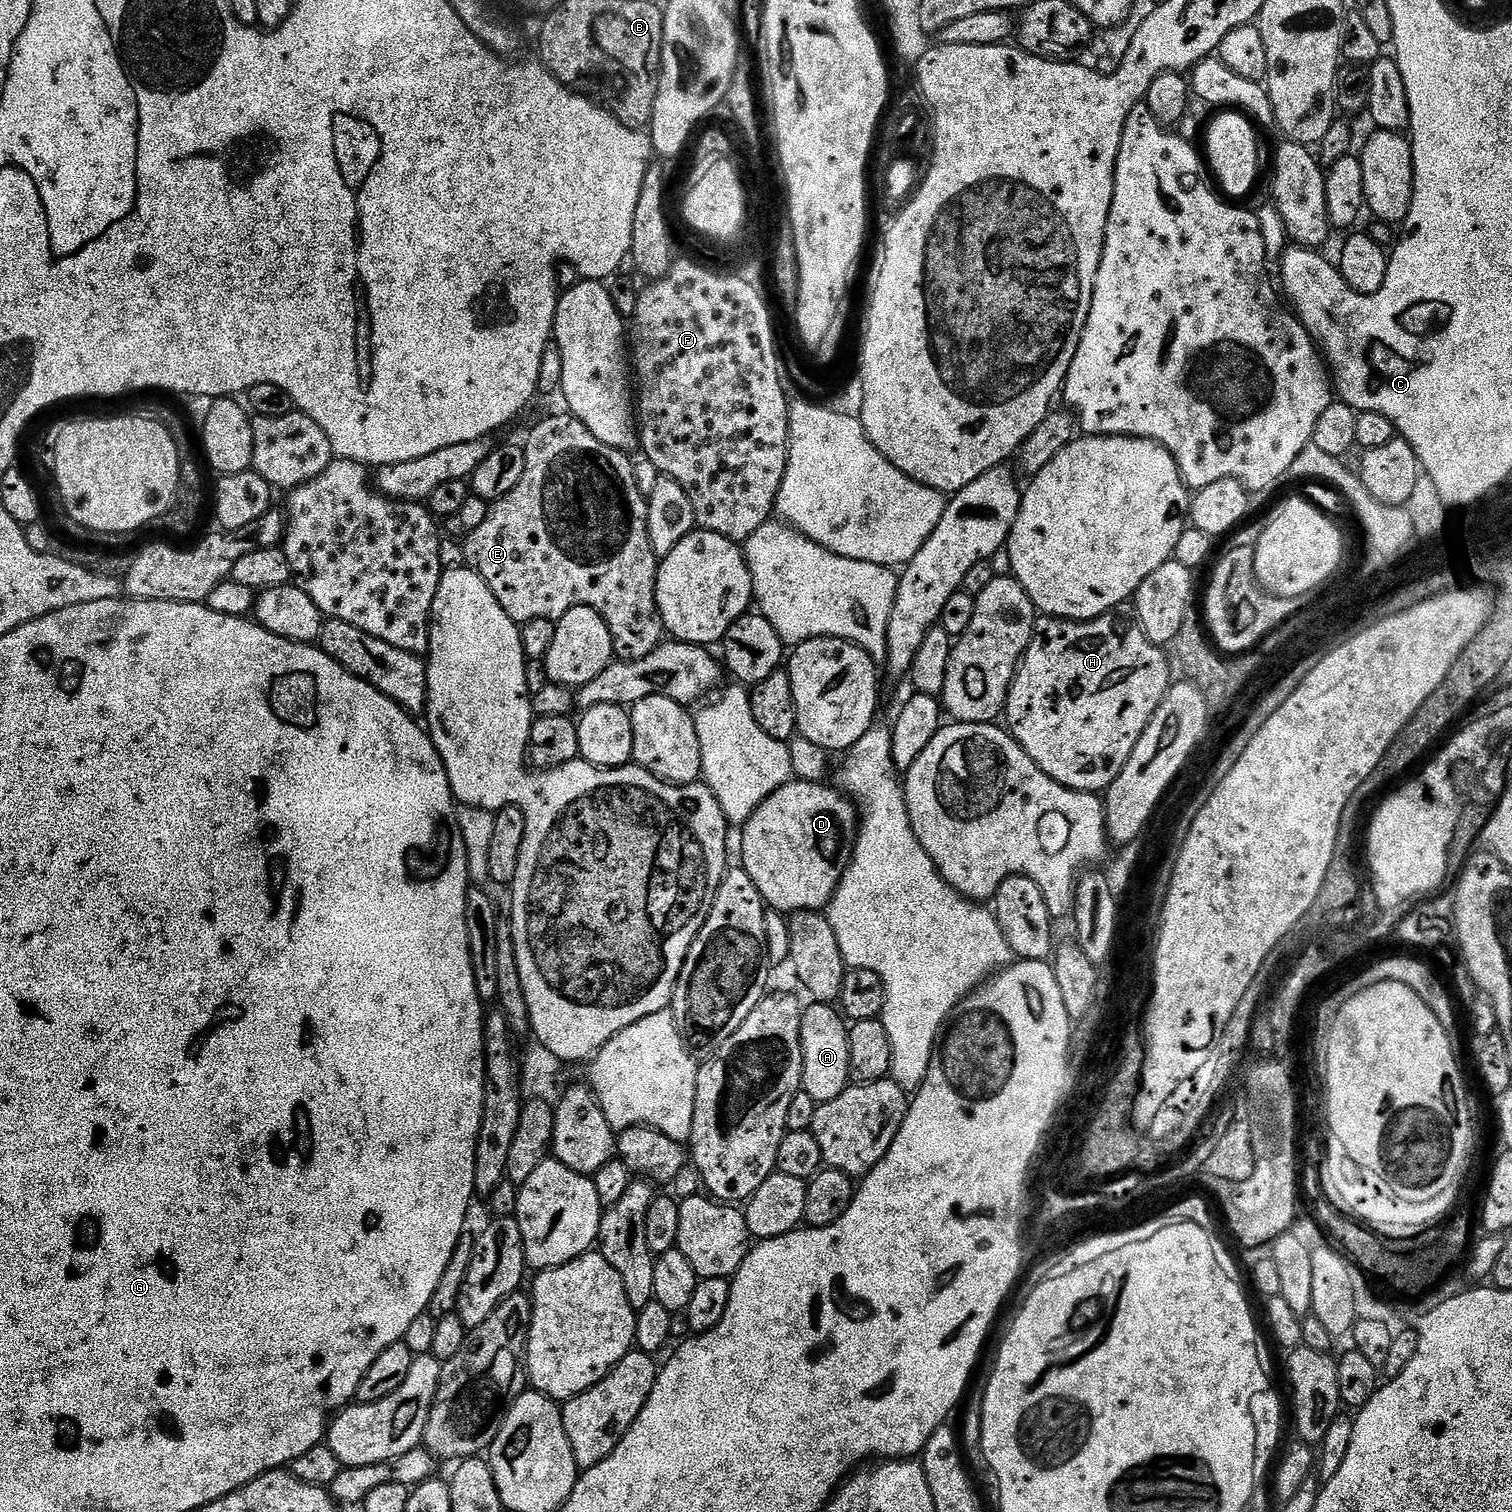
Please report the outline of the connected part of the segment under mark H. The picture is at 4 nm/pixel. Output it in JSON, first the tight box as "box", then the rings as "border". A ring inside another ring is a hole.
{"box":[1003,610,1169,794],"border":[[[1113,610],[1102,614],[1093,620],[1059,620],[1056,616],[1041,615],[1037,619],[1030,642],[1026,646],[1024,656],[1020,660],[1020,665],[1016,667],[1016,677],[1012,680],[1012,685],[1008,691],[1008,702],[1004,706],[1003,715],[1008,716],[1007,731],[1012,733],[1012,737],[1030,754],[1034,761],[1047,776],[1054,778],[1062,786],[1073,788],[1079,792],[1090,792],[1093,794],[1103,793],[1115,780],[1118,774],[1126,766],[1130,754],[1134,754],[1134,746],[1138,746],[1138,738],[1146,730],[1150,718],[1154,718],[1154,710],[1169,695],[1168,688],[1168,660],[1164,657],[1164,652],[1159,648],[1159,643],[1154,642],[1153,637],[1141,630],[1135,615],[1124,613],[1124,610]]]}

